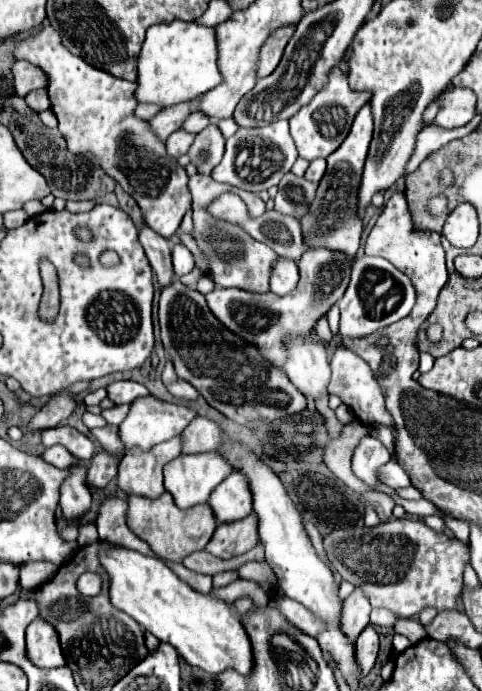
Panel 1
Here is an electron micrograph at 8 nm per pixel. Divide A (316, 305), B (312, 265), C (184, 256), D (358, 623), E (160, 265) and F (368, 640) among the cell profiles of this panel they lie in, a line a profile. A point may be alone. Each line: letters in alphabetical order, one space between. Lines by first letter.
A B
C
D
E
F

